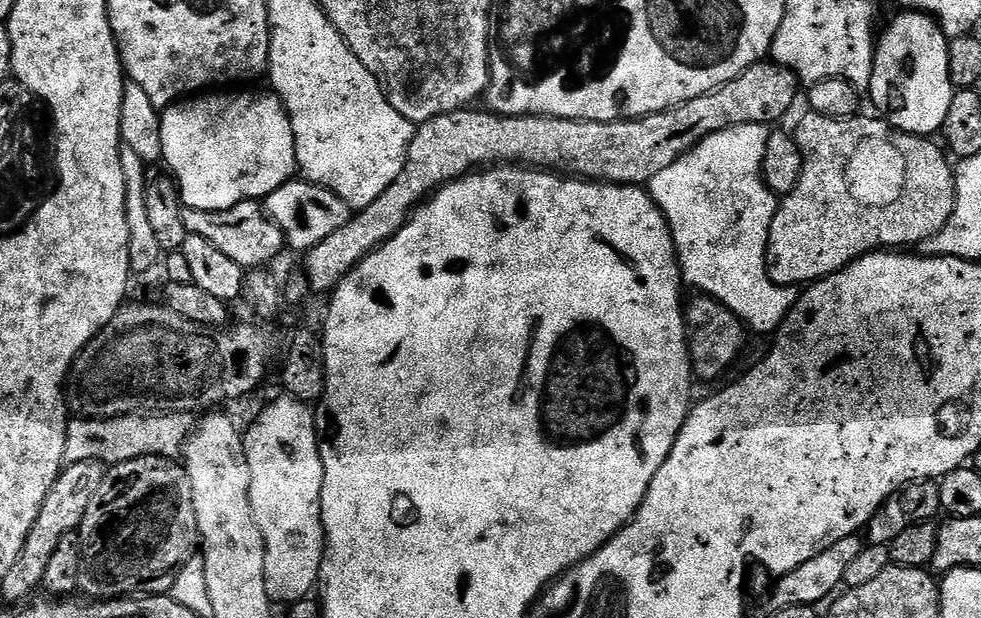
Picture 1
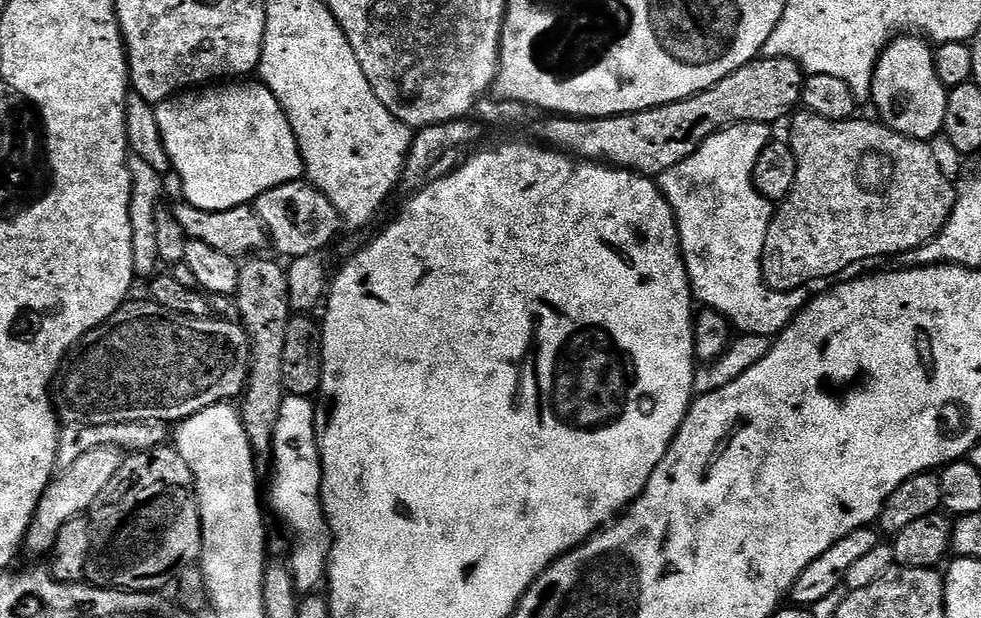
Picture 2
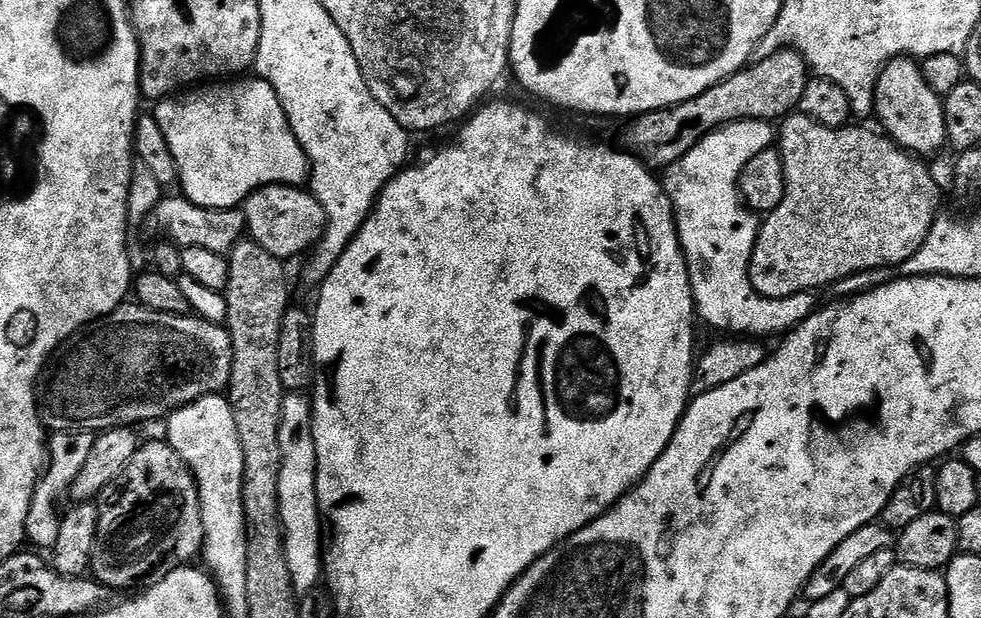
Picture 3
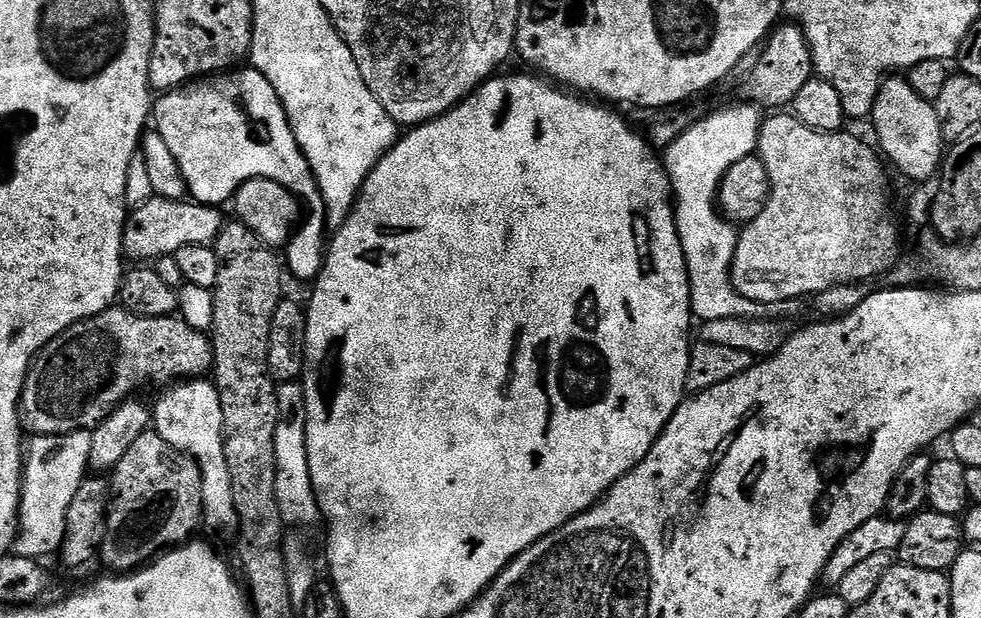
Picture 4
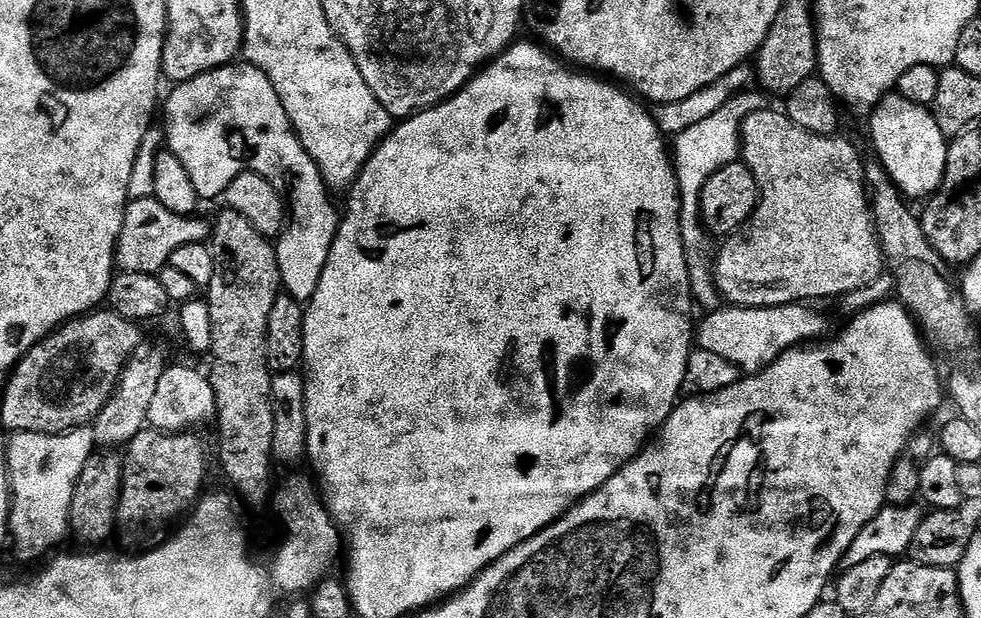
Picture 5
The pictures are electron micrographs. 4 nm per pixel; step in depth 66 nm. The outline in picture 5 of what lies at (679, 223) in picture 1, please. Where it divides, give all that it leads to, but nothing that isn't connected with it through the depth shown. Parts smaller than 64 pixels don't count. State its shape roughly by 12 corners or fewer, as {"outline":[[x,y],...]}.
{"outline":[[739,92],[674,140],[692,298],[721,307],[700,195],[737,163],[740,127],[765,93]]}

